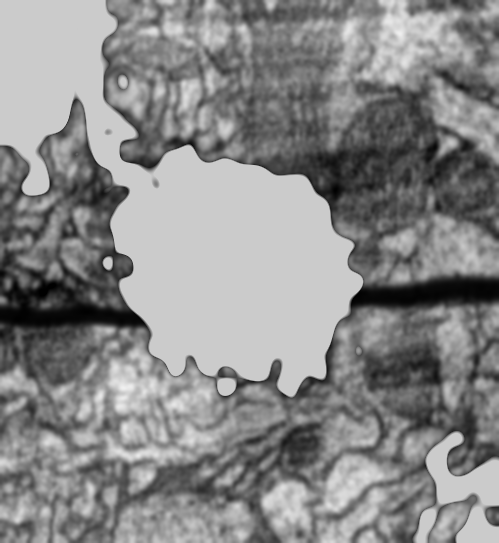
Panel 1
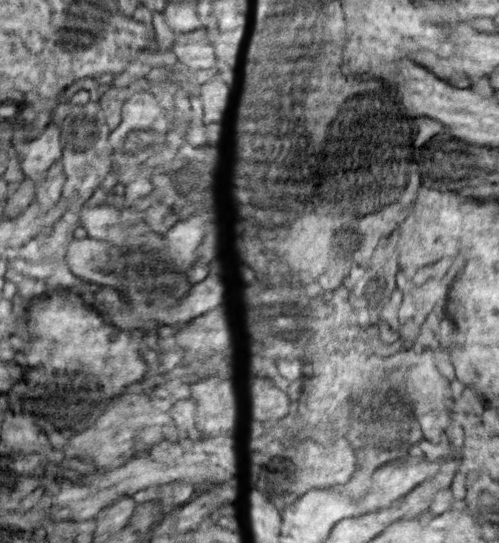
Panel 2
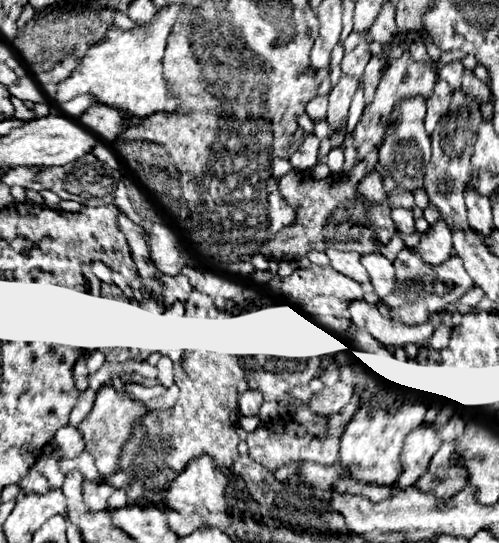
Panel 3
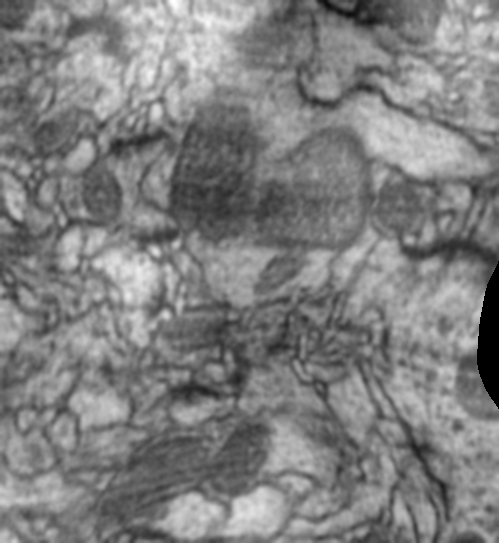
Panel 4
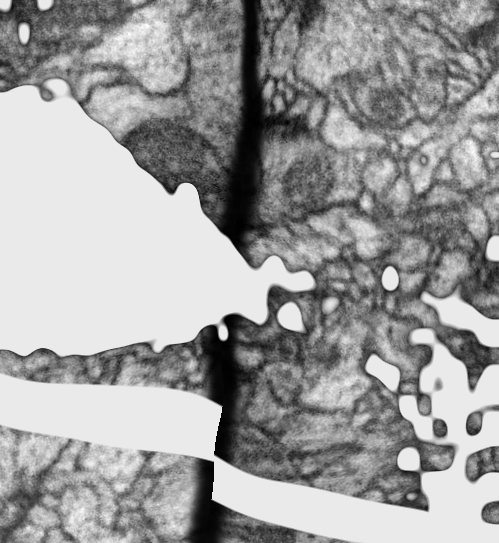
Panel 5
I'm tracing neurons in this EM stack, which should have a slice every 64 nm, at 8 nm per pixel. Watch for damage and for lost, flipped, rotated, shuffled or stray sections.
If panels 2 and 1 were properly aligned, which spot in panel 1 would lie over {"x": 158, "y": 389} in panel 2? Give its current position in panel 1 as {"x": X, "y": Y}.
{"x": 128, "y": 351}

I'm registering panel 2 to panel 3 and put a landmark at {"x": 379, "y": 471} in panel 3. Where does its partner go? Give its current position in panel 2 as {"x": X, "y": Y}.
{"x": 218, "y": 421}

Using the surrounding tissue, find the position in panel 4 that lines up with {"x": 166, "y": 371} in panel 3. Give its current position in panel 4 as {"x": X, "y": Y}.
{"x": 304, "y": 347}

